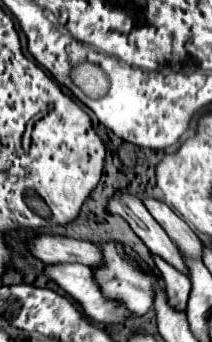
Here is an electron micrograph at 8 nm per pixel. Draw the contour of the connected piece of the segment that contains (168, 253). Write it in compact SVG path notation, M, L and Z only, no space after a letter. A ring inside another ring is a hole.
M118 194L108 202L108 210L112 214L122 216L130 228L142 238L142 242L150 248L150 252L170 266L174 266L178 272L188 276L188 266L178 250L178 246L170 240L170 236L164 232L164 228L152 218L152 214L146 210L146 206L130 194Z

